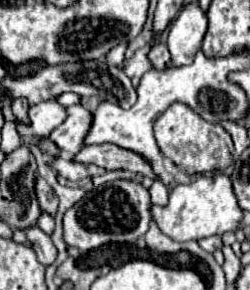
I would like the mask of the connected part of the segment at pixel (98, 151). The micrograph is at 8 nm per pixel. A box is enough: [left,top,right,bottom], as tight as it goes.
[76,144,154,176]

